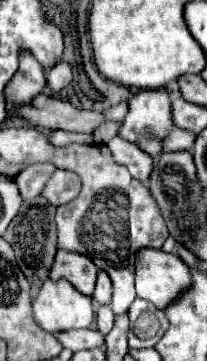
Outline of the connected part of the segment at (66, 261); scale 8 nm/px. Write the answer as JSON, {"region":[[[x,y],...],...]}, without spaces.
{"region":[[[57,250],[55,262],[49,272],[51,280],[65,278],[69,280],[81,294],[91,296],[95,290],[95,280],[97,280],[97,266],[83,254],[77,252],[65,252]]]}

